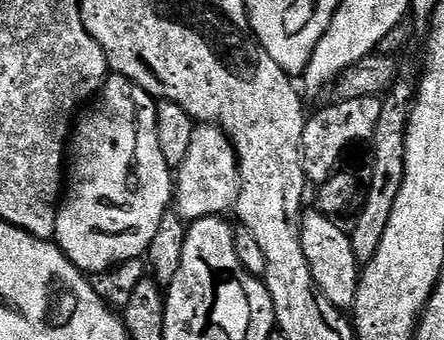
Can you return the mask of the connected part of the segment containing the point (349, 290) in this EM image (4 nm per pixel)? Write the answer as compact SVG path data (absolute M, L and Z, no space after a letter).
M311 209L304 214L301 223L301 249L305 249L305 261L309 261L309 273L313 273L313 281L317 289L334 307L351 309L355 306L361 264L353 253L350 234L338 227L334 218Z

